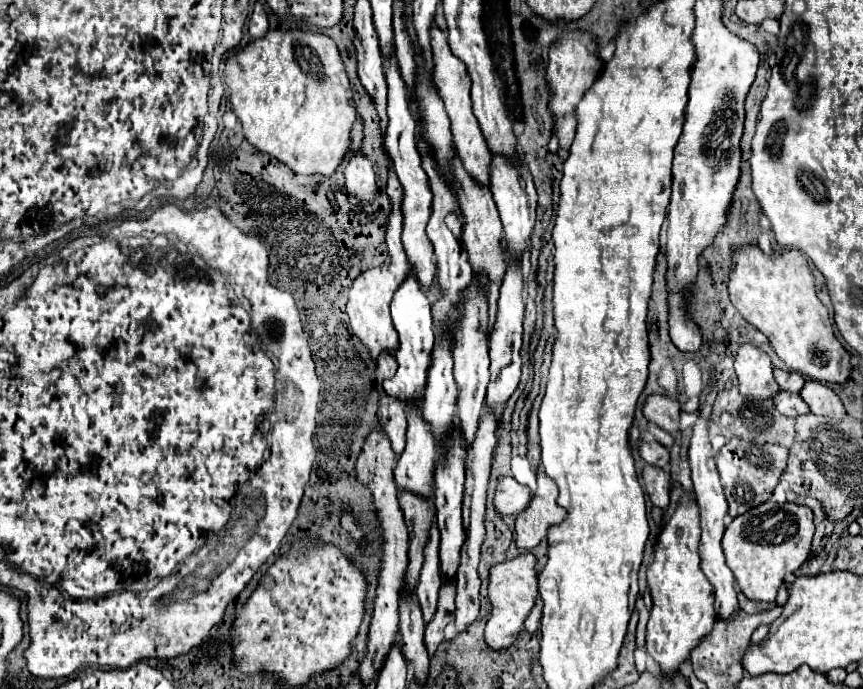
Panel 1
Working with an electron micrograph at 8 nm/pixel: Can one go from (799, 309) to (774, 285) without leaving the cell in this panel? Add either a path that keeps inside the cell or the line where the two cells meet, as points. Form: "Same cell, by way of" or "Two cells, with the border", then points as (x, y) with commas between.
Same cell, by way of (790, 298)

